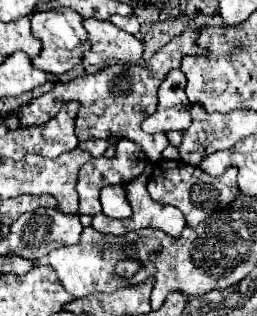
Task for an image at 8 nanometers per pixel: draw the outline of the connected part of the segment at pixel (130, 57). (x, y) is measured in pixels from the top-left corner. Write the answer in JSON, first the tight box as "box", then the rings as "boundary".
{"box":[83,19,143,63],"boundary":[[[85,19],[83,25],[91,41],[91,53],[87,55],[91,63],[105,63],[109,59],[137,63],[143,57],[143,43],[133,35],[117,29],[113,23]]]}

